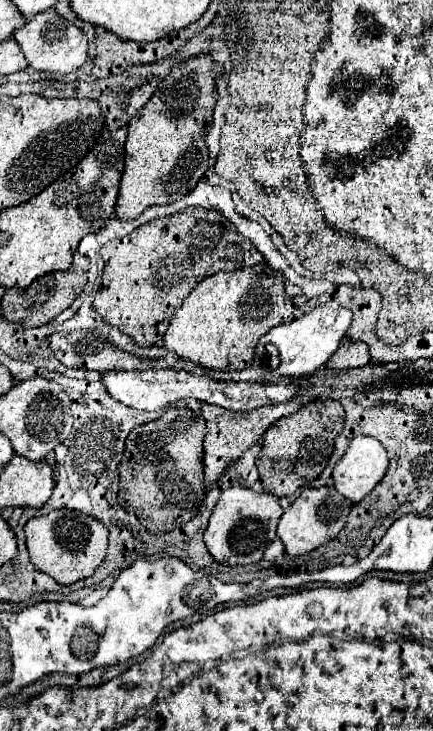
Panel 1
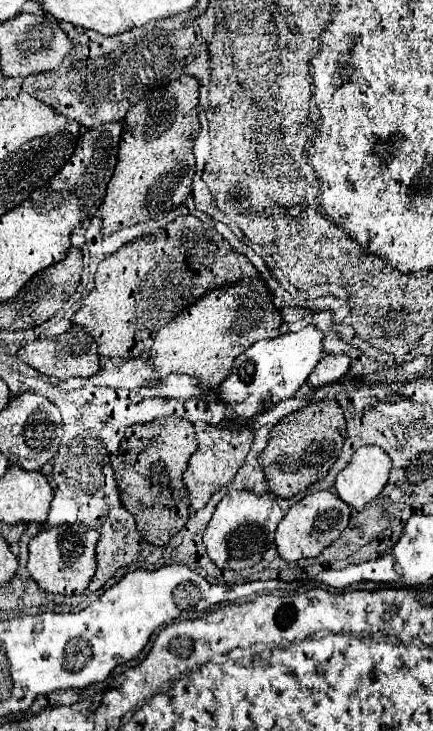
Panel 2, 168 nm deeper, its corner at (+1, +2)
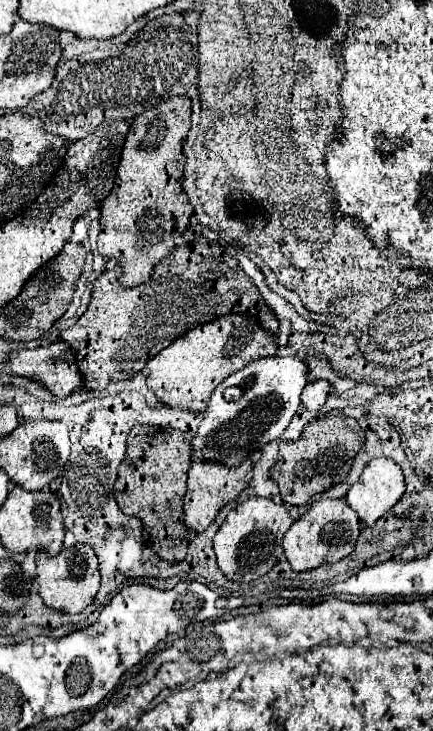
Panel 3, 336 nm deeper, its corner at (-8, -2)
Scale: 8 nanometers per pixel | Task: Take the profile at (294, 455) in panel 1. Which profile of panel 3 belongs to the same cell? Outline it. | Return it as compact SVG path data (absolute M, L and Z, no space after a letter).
M331 410L321 418L313 418L313 422L305 426L301 438L293 442L279 442L279 460L271 470L271 478L277 482L283 502L291 506L303 506L315 494L343 482L363 444L365 432L341 410Z

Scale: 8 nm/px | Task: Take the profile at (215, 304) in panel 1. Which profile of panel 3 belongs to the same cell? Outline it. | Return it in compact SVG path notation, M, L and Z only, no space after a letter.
M227 314L211 324L199 326L199 330L191 330L187 334L183 334L181 338L177 338L177 342L173 342L171 346L167 346L165 350L161 350L161 354L157 354L155 358L151 358L147 362L147 386L155 392L155 396L159 398L159 402L163 402L165 406L171 408L181 408L181 410L191 410L191 412L203 412L207 402L209 402L209 394L233 372L245 368L247 364L251 364L257 358L263 356L275 356L277 352L277 342L271 334L267 334L257 320L253 320L251 316L241 316L241 314Z

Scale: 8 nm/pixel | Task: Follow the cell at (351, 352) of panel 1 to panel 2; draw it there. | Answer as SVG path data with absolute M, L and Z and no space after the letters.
M326 354L316 370L308 376L308 386L310 388L320 388L330 382L340 380L350 368L350 356L348 354Z

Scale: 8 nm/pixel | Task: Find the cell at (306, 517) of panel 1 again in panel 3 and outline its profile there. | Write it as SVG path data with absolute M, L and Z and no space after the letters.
M339 498L339 500L315 500L311 502L309 510L299 516L291 528L285 532L283 538L283 550L285 556L295 572L305 572L313 570L321 564L335 564L343 558L347 558L355 550L357 536L361 532L361 522L357 512L349 508L349 504Z

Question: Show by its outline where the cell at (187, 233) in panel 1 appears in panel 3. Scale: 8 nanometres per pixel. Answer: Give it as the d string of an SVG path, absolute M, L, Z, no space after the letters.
M199 238L199 240L195 240L195 242L189 244L189 246L177 246L177 250L175 250L169 258L165 258L165 262L161 262L161 266L157 268L157 274L153 274L153 282L147 282L145 286L137 286L137 288L129 288L129 290L125 290L121 284L117 284L117 278L119 278L119 276L121 276L121 270L117 270L117 266L105 270L105 272L103 272L103 274L93 282L91 302L89 302L85 314L75 322L75 326L71 326L71 328L67 328L67 330L63 330L63 332L59 334L59 338L61 338L63 342L67 342L67 344L75 350L75 358L77 358L77 366L79 366L79 374L81 374L81 378L83 378L81 390L103 390L103 388L107 388L109 382L119 382L119 380L133 378L135 374L139 374L139 372L145 368L147 360L151 360L155 354L159 354L163 348L167 348L173 340L177 340L177 338L183 336L185 332L193 330L195 326L201 326L201 324L213 322L213 320L217 320L217 318L221 318L221 316L225 316L225 314L251 314L251 316L257 316L257 318L259 318L259 324L279 340L279 322L277 322L275 318L265 318L265 316L263 316L265 308L261 308L261 312L257 312L257 314L253 312L253 310L257 308L257 304L261 302L261 294L257 292L253 280L251 280L251 278L241 270L237 258L229 256L229 254L225 252L223 246L219 246L219 244L215 244L215 242L209 242L207 238Z

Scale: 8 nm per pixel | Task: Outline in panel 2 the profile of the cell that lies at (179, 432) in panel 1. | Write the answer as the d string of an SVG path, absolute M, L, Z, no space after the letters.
M168 416L130 426L120 442L118 456L112 460L122 506L134 516L142 538L154 546L164 546L188 522L190 502L182 476L196 448L198 440L192 422Z

